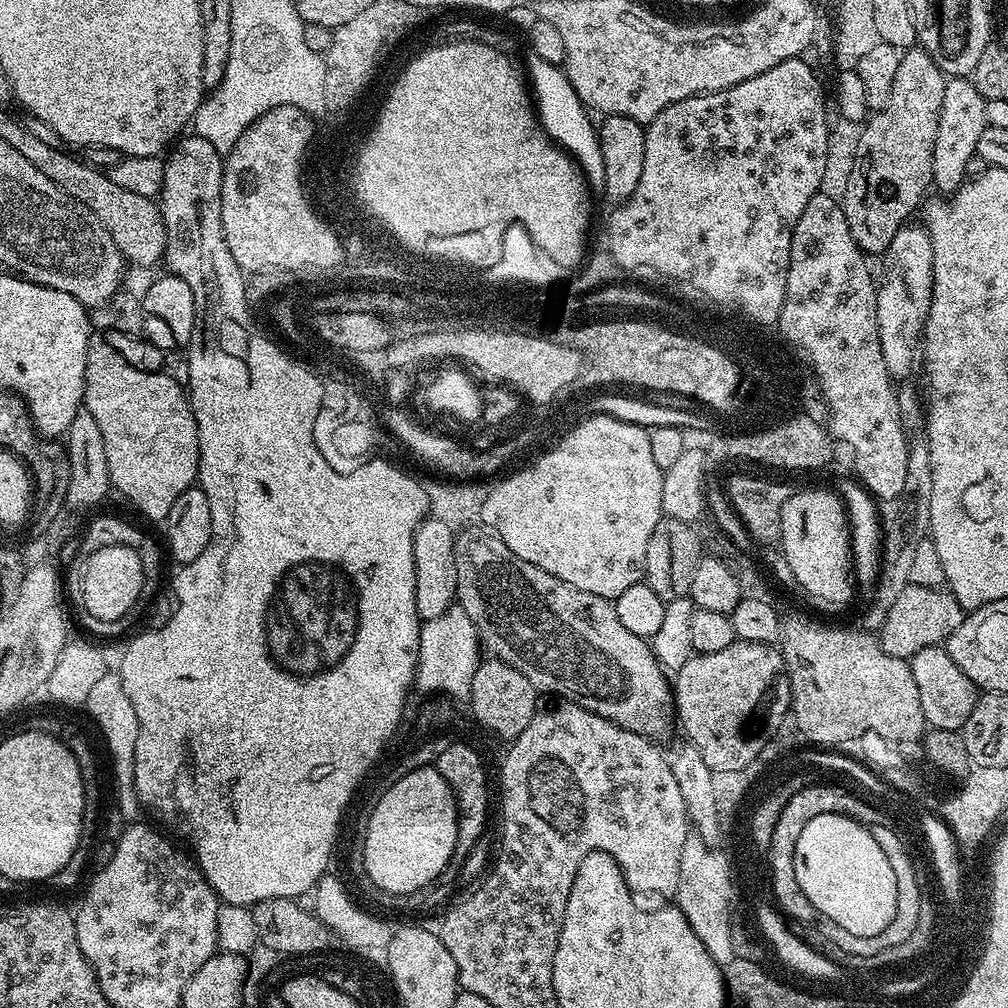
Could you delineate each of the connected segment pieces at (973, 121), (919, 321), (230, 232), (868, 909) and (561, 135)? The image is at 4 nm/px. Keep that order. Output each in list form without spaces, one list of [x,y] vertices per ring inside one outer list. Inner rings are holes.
[[[951,77],[945,81],[942,110],[939,111],[938,134],[934,142],[932,181],[936,190],[951,194],[966,178],[966,163],[976,153],[978,137],[987,127],[985,122],[985,98],[973,86],[969,77]]]
[[[909,222],[894,234],[890,246],[882,253],[884,269],[878,272],[876,284],[876,317],[878,318],[878,338],[882,346],[882,358],[886,360],[886,370],[893,381],[901,382],[918,364],[918,349],[922,344],[924,323],[932,301],[932,283],[934,282],[934,246],[930,242],[928,229],[919,223]]]
[[[278,106],[259,116],[226,153],[220,187],[222,226],[226,246],[245,273],[261,274],[277,265],[332,266],[339,259],[336,240],[304,207],[296,185],[300,151],[308,150],[311,142],[309,113],[294,106]]]
[[[836,813],[812,816],[794,846],[793,862],[802,894],[829,925],[872,937],[882,934],[897,919],[894,871],[869,829],[858,821]]]
[[[529,55],[527,59],[530,88],[534,93],[534,104],[538,109],[540,123],[544,125],[545,132],[576,161],[585,173],[603,173],[604,163],[602,162],[600,137],[594,124],[592,128],[591,118],[593,117],[589,115],[583,102],[578,98],[574,86],[570,86],[568,77],[557,65],[542,62],[542,58],[533,55]],[[530,75],[532,75],[532,80]]]

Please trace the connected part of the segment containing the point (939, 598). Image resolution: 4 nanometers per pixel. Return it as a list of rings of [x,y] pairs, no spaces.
[[[909,584],[902,594],[898,594],[894,606],[890,606],[883,626],[878,630],[878,639],[886,654],[908,660],[918,654],[918,650],[943,645],[948,635],[964,624],[965,615],[965,608],[954,599],[951,591],[943,587],[927,588]]]

